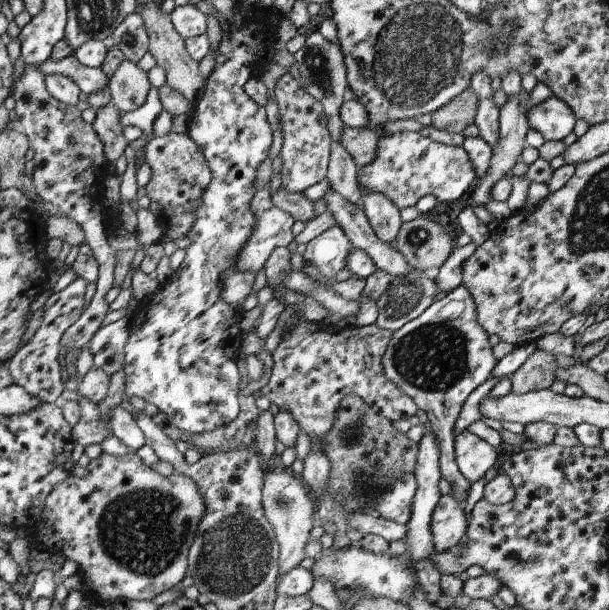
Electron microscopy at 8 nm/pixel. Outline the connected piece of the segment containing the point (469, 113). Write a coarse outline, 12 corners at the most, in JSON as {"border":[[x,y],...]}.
{"border":[[469,87],[432,114],[432,126],[464,134],[479,99]]}

